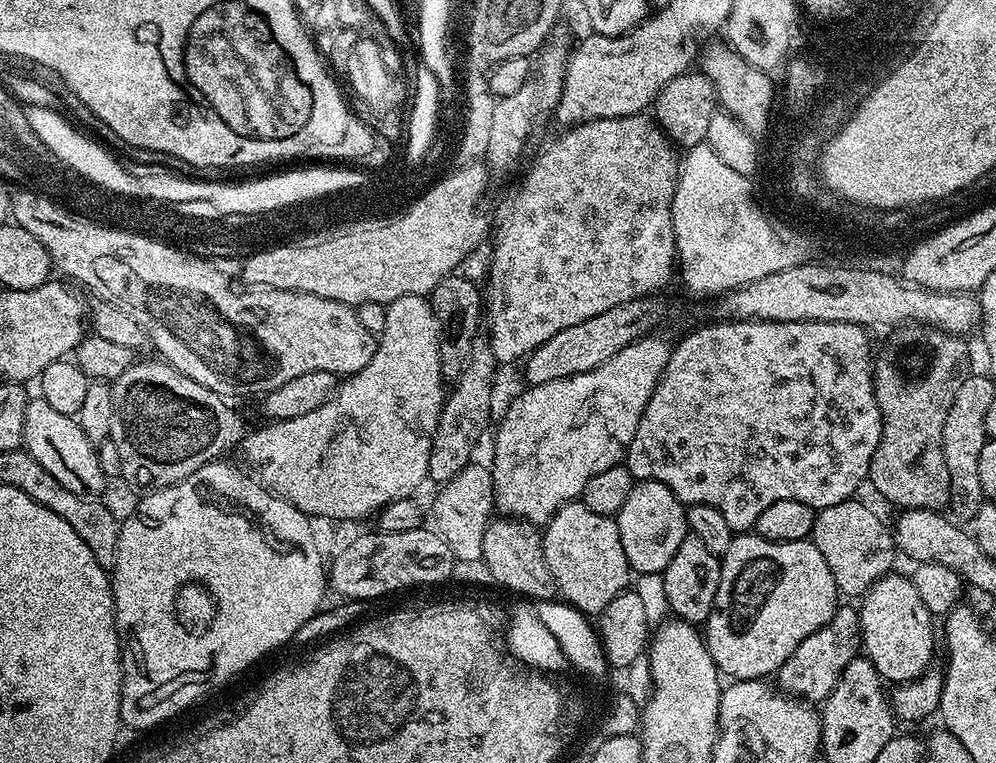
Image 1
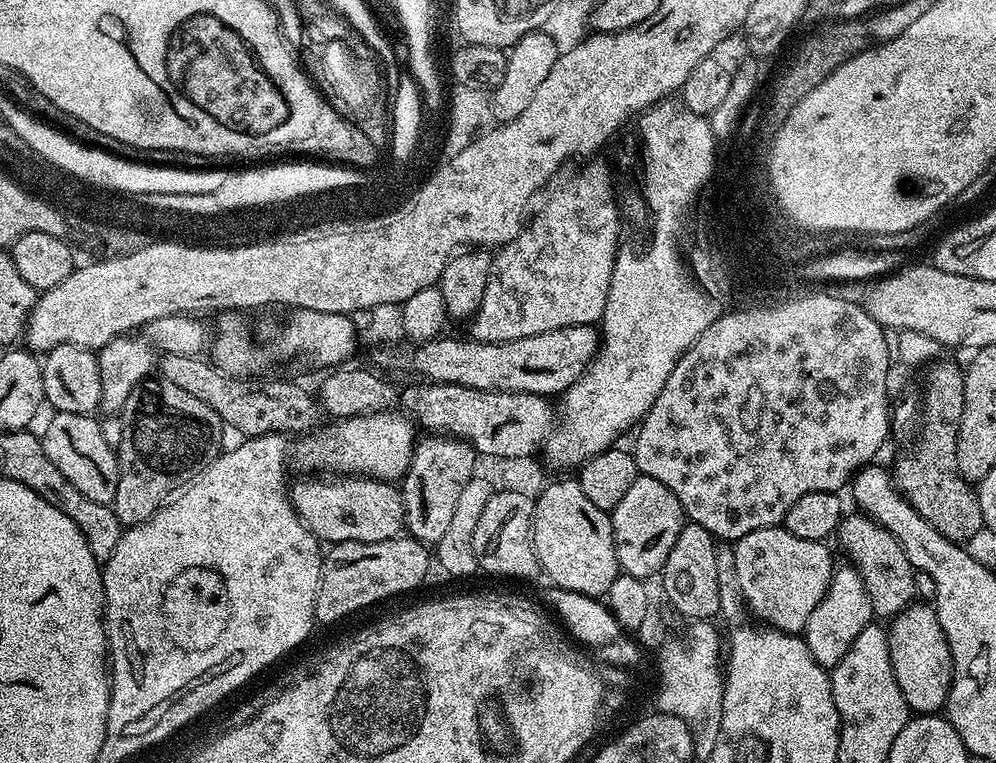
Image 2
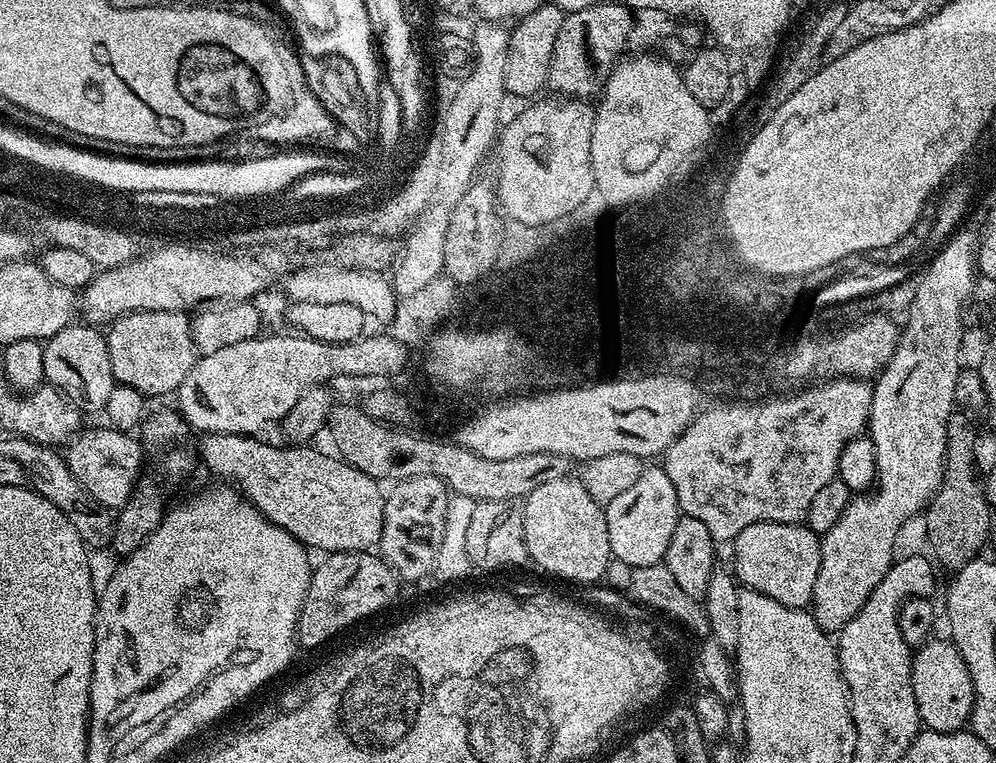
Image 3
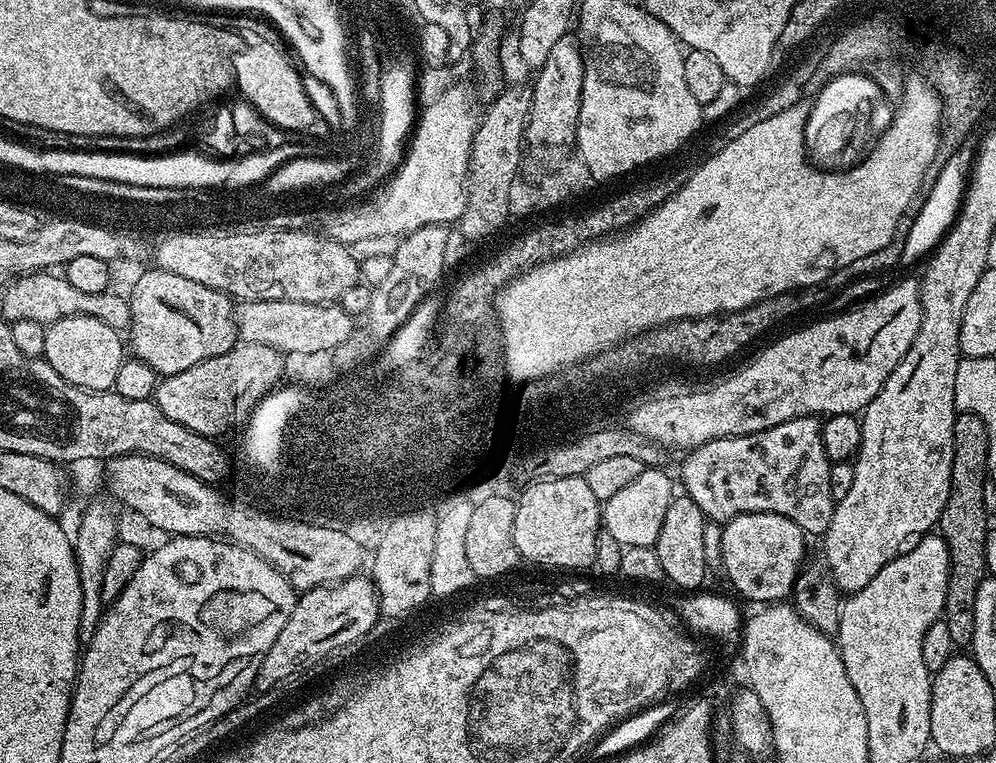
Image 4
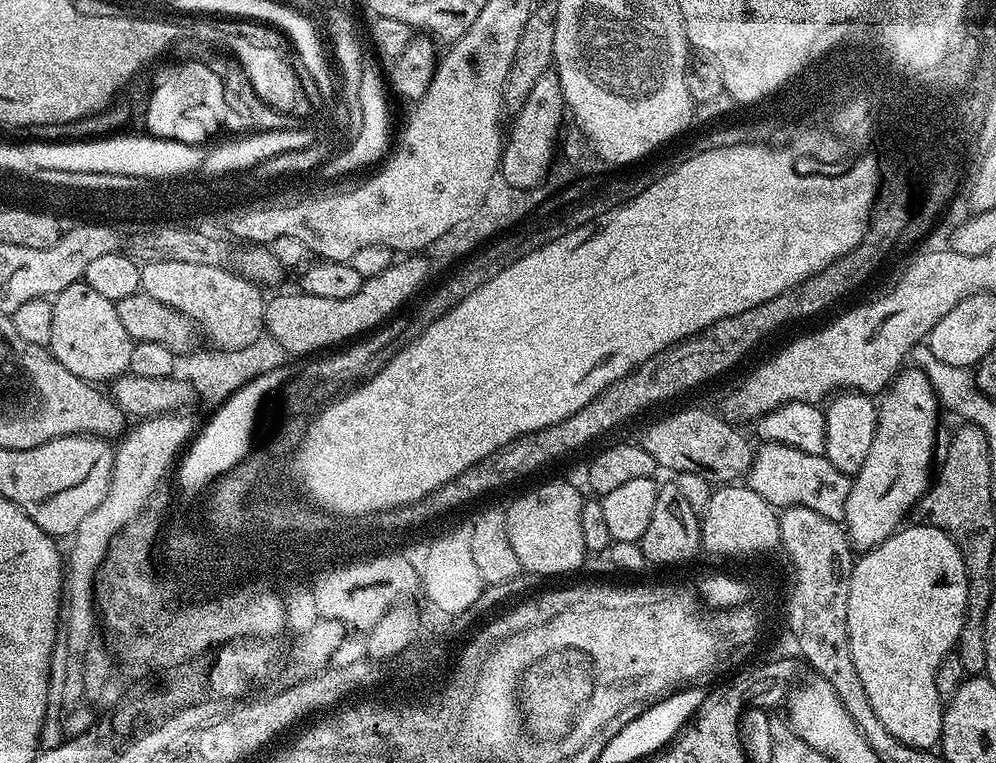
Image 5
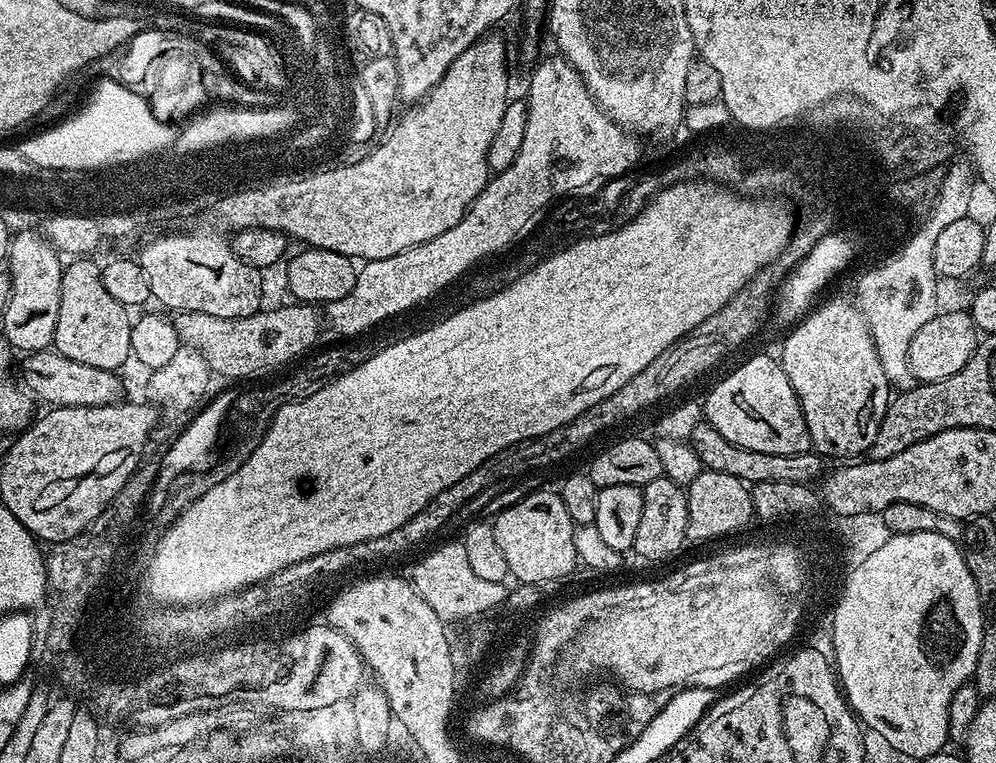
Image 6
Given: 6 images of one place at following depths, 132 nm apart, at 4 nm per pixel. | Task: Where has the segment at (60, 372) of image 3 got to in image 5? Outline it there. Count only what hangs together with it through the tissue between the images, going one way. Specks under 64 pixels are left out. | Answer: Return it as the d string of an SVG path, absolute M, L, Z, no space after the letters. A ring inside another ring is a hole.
M77 282L56 295L52 300L52 313L54 326L50 326L47 347L52 357L62 362L70 374L89 382L112 382L128 372L134 341L122 327L116 301L98 294L98 290L93 290L86 283Z

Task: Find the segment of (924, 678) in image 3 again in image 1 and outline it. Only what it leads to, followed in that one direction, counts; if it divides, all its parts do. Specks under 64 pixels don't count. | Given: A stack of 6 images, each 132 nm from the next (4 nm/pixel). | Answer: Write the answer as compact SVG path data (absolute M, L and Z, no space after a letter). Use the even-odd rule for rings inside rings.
M907 575L883 576L858 604L862 652L889 685L908 684L933 667L938 628L932 625L934 613L922 602L922 594Z

